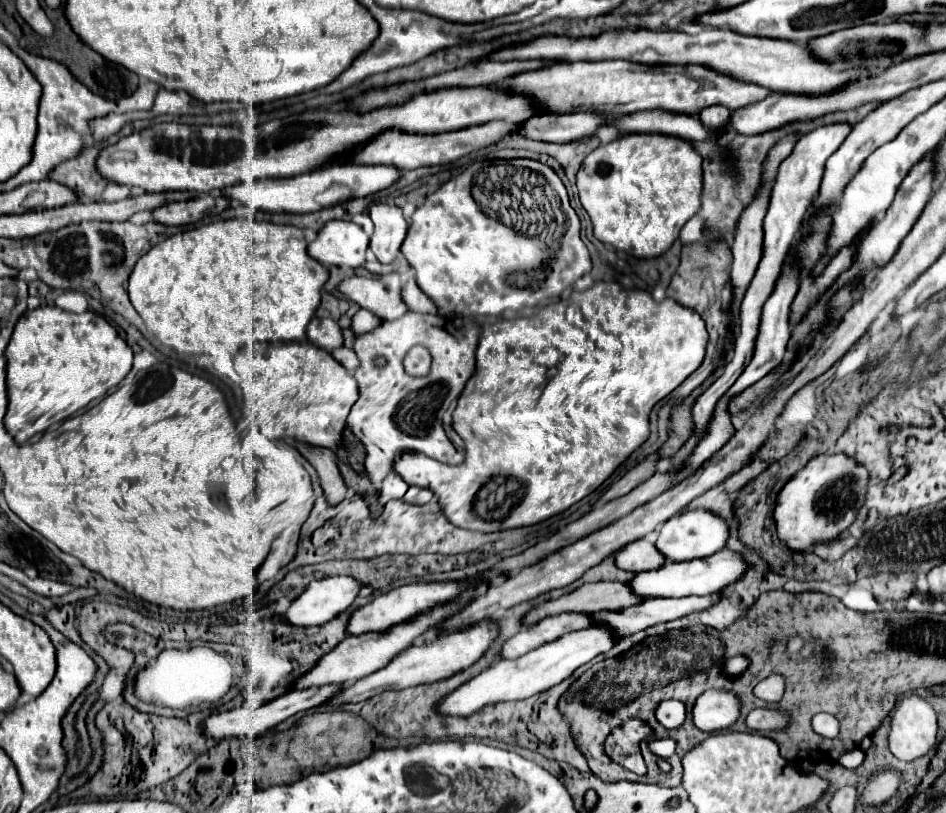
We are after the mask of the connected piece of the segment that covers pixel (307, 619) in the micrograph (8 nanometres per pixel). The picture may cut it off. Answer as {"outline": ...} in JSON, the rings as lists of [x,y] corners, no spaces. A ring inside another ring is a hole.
{"outline":[[[350,576],[314,580],[304,594],[292,602],[284,618],[296,626],[322,626],[348,610],[362,590],[362,582]]]}

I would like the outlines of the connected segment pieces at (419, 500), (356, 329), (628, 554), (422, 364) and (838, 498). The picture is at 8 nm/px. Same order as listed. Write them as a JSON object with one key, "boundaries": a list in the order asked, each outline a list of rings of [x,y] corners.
{"boundaries":[[[[410,486],[408,492],[404,494],[404,500],[406,502],[412,502],[412,504],[424,504],[424,502],[430,502],[432,500],[432,492],[426,490],[426,488],[420,488],[420,486]]],[[[358,310],[356,314],[354,314],[354,318],[352,318],[352,332],[354,334],[364,334],[364,332],[372,332],[378,324],[380,324],[382,320],[376,316],[376,314],[372,314],[372,312],[368,312],[368,310]]],[[[646,538],[624,546],[616,558],[616,566],[628,572],[650,572],[662,568],[666,562],[666,556]]],[[[422,346],[410,348],[410,352],[404,358],[404,370],[412,376],[422,376],[430,370],[430,356],[428,350]]],[[[822,454],[818,458],[812,458],[808,462],[808,468],[802,468],[780,492],[776,500],[776,526],[778,526],[778,536],[784,540],[792,550],[796,552],[808,552],[812,546],[820,540],[836,538],[844,528],[848,528],[854,518],[856,518],[856,508],[864,502],[866,498],[866,482],[868,482],[868,472],[866,468],[858,466],[854,460],[848,460],[848,456],[836,456],[836,454]]]]}

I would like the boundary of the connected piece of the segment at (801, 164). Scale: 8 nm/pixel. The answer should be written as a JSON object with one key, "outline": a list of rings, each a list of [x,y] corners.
{"outline":[[[834,122],[834,124],[824,124],[818,126],[816,130],[812,130],[810,134],[804,136],[804,140],[800,140],[800,144],[796,144],[796,148],[792,150],[792,154],[780,164],[778,176],[774,180],[772,186],[772,196],[770,196],[770,208],[768,214],[764,218],[764,256],[762,262],[740,302],[740,324],[738,324],[738,332],[736,332],[736,344],[732,348],[730,360],[724,366],[724,372],[716,378],[716,382],[712,386],[706,388],[706,392],[698,398],[698,402],[692,406],[692,418],[694,418],[694,434],[692,440],[688,440],[688,444],[681,448],[670,460],[670,470],[678,470],[684,466],[686,458],[688,458],[688,448],[692,448],[692,444],[696,444],[696,436],[700,436],[700,432],[704,432],[704,424],[708,424],[716,402],[720,400],[720,396],[728,390],[730,384],[734,384],[734,380],[740,376],[740,372],[746,368],[748,360],[752,358],[752,344],[756,340],[756,332],[758,332],[758,324],[760,324],[760,314],[762,314],[762,306],[766,302],[766,298],[772,294],[774,284],[780,276],[780,266],[788,254],[790,244],[794,242],[802,218],[810,206],[810,202],[814,200],[820,182],[822,182],[822,174],[824,174],[824,162],[828,160],[828,156],[832,152],[836,152],[836,148],[844,142],[844,138],[848,136],[848,132],[852,130],[852,124],[848,122]]]}

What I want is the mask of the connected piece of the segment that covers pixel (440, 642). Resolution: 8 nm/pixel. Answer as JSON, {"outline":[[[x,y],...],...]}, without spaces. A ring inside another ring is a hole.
{"outline":[[[488,618],[480,624],[472,624],[460,630],[440,630],[436,632],[432,638],[422,640],[418,644],[412,644],[410,648],[406,648],[404,652],[400,652],[386,668],[382,668],[380,672],[374,672],[372,676],[366,676],[364,680],[358,680],[356,684],[344,686],[344,692],[340,692],[340,696],[332,702],[328,702],[328,706],[338,706],[344,702],[360,702],[360,700],[368,700],[380,692],[386,690],[404,690],[408,686],[418,686],[418,684],[432,684],[432,682],[440,682],[446,680],[450,676],[454,676],[456,672],[462,672],[464,668],[472,666],[474,662],[478,662],[486,650],[490,648],[490,644],[498,638],[500,626],[494,618]]]}

